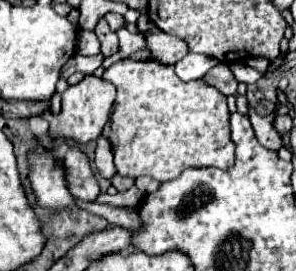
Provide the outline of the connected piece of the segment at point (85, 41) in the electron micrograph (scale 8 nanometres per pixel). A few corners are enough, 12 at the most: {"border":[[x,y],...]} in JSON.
{"border":[[79,31],[77,51],[99,55],[95,31]]}

